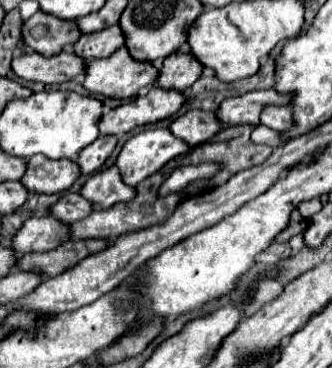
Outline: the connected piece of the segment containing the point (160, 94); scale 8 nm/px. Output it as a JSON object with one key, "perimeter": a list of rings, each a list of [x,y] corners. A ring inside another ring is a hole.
{"perimeter":[[[153,85],[145,97],[137,97],[131,103],[119,105],[117,109],[105,113],[99,121],[99,131],[101,135],[121,135],[135,127],[157,123],[177,113],[185,101],[185,93]]]}

